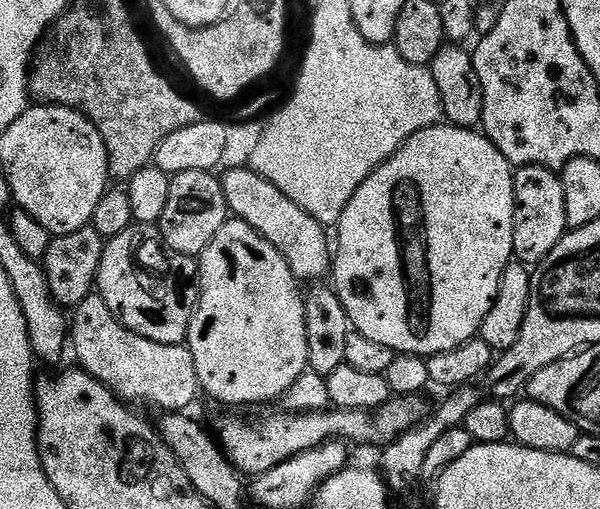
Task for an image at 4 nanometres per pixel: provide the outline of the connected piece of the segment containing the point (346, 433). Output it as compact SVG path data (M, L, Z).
M412 394L406 398L393 396L387 404L383 404L377 410L330 408L324 412L308 414L280 412L281 414L273 414L262 422L225 418L217 432L215 430L215 438L229 465L242 475L256 476L275 468L275 464L283 464L291 456L307 452L330 440L340 440L346 444L358 442L361 446L384 448L429 417L431 406L428 406L423 399L421 394Z

